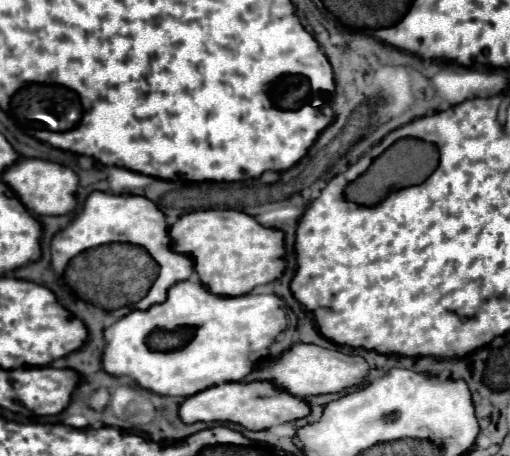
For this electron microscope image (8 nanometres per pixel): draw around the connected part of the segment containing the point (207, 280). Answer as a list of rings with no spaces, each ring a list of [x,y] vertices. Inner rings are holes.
[[[200,210],[178,218],[168,236],[172,250],[194,260],[200,282],[216,296],[242,296],[252,288],[274,282],[284,270],[284,234],[260,226],[252,216],[236,210]]]

